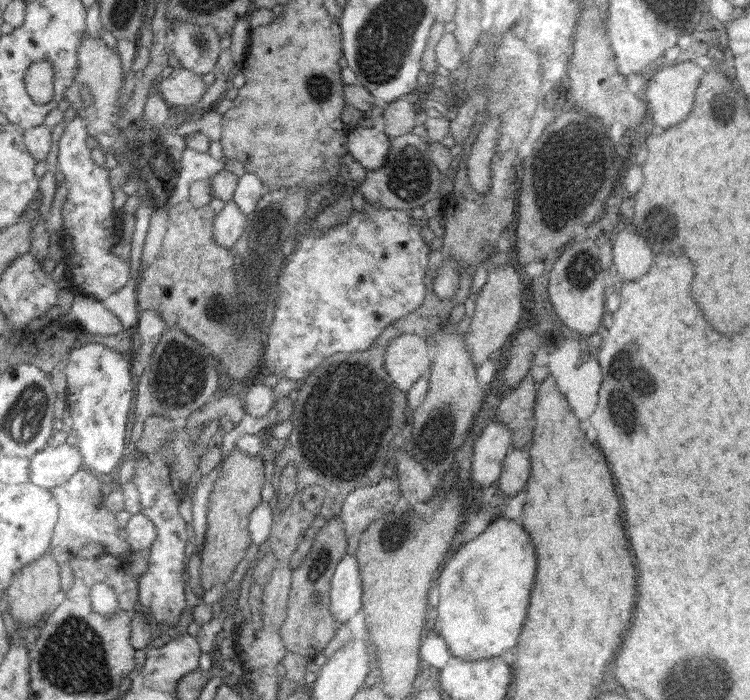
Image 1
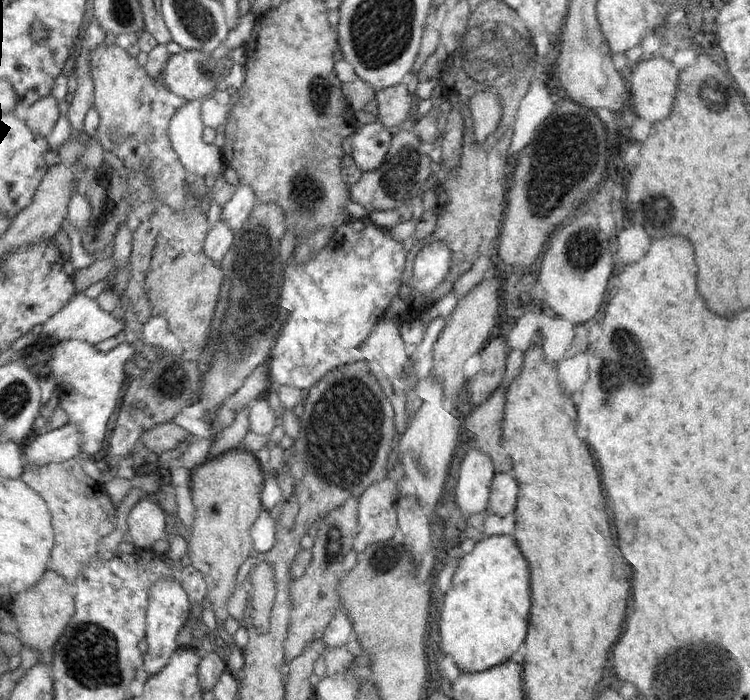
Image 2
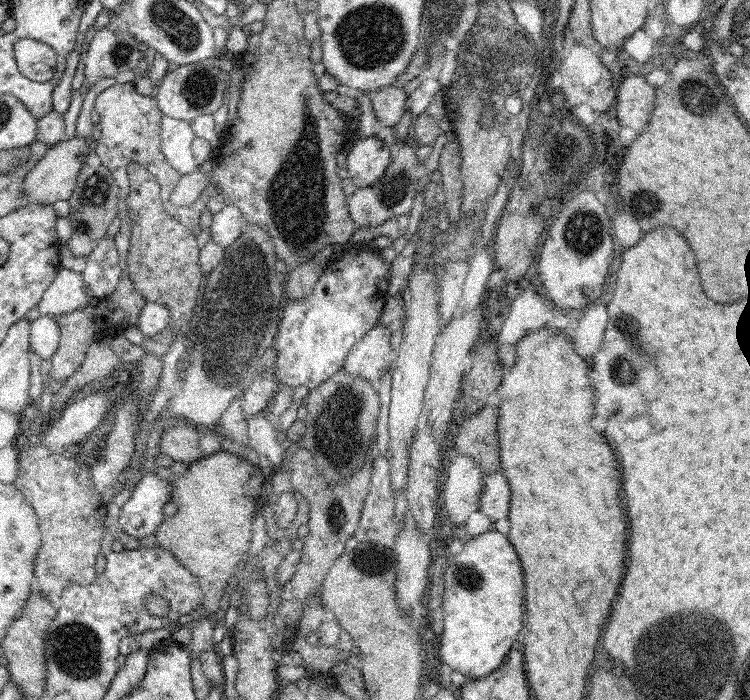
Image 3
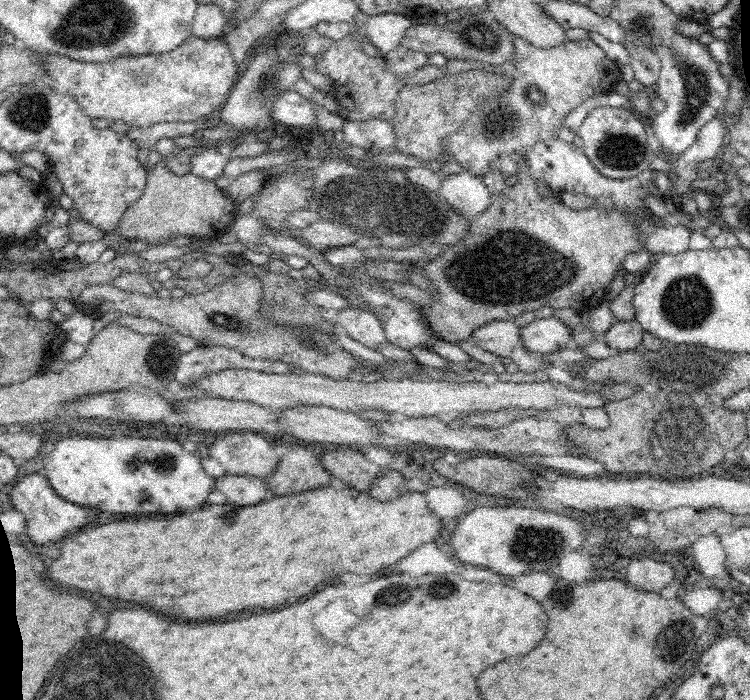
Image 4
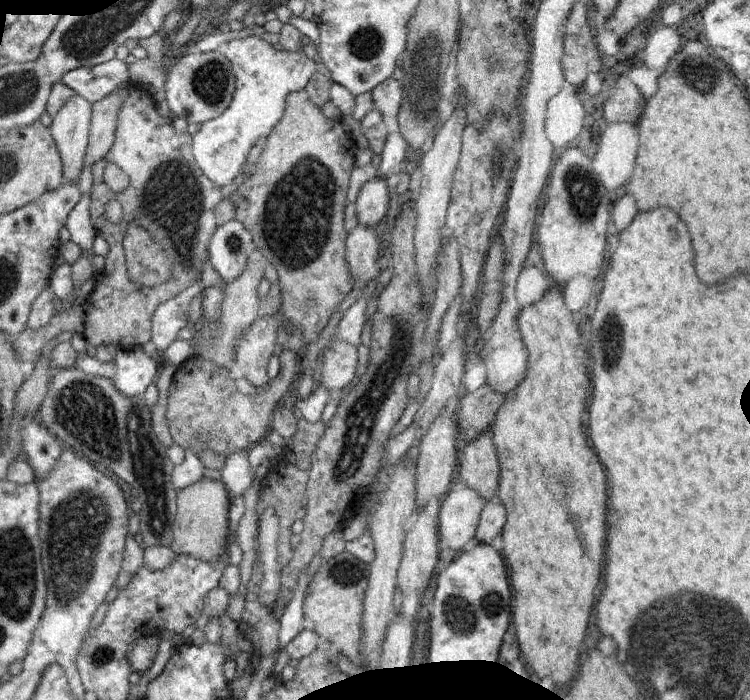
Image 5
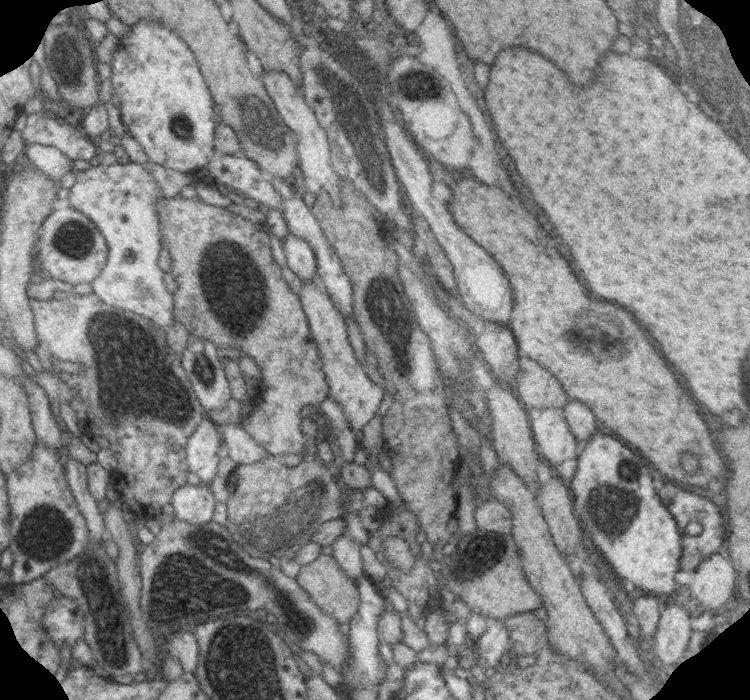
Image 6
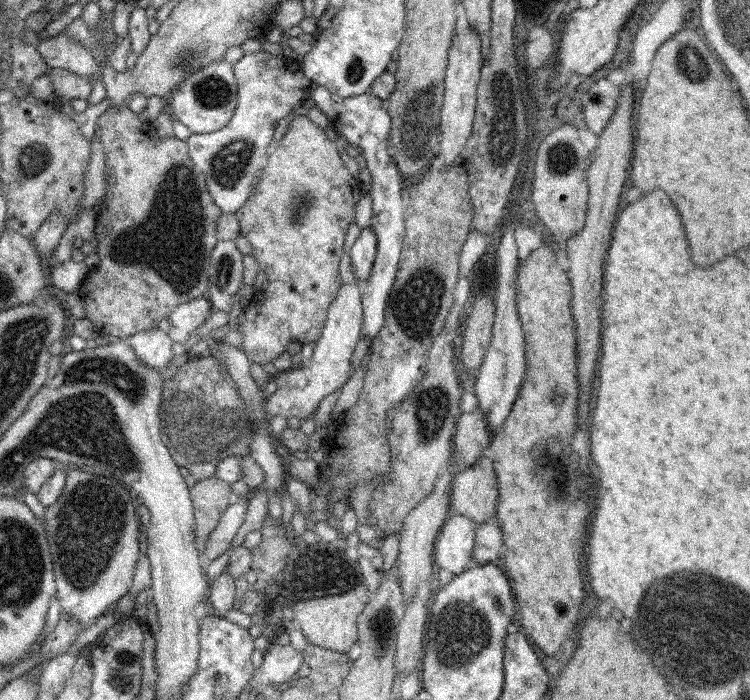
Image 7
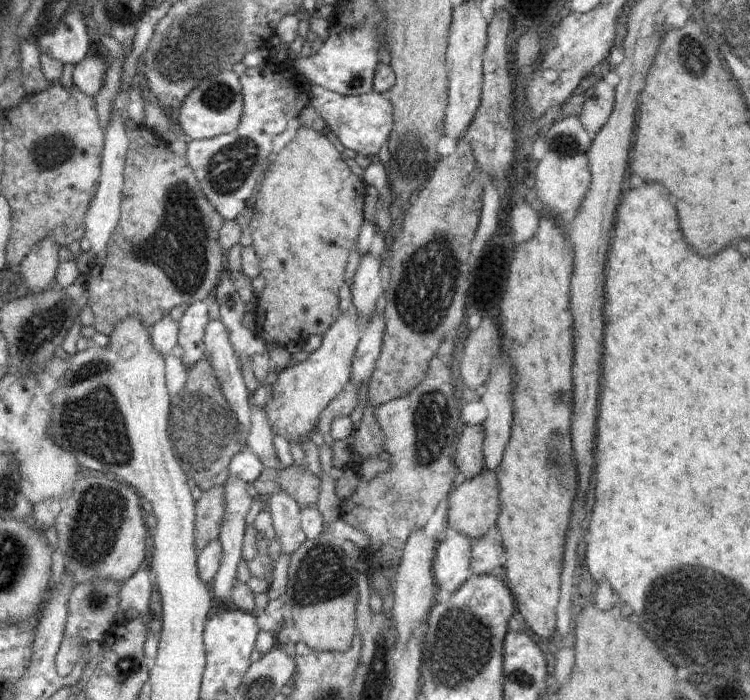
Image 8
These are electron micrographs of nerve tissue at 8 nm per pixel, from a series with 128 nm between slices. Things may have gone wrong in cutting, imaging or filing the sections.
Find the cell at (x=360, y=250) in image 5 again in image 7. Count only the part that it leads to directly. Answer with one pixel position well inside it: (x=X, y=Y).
(x=299, y=392)

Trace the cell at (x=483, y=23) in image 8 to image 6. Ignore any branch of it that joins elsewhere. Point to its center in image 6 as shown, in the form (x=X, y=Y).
(x=313, y=148)

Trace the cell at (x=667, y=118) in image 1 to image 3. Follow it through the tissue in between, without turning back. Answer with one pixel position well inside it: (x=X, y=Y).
(x=636, y=100)

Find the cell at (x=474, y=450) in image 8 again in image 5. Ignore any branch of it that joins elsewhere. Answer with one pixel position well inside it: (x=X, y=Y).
(x=479, y=409)

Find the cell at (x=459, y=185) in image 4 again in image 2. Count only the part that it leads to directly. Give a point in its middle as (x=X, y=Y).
(x=236, y=212)

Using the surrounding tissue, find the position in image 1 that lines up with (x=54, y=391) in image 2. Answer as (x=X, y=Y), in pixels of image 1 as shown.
(x=70, y=392)

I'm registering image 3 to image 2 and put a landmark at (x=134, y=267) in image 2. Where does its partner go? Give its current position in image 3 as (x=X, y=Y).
(x=121, y=252)

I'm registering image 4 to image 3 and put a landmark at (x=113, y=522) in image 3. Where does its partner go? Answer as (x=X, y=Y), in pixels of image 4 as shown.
(x=164, y=130)

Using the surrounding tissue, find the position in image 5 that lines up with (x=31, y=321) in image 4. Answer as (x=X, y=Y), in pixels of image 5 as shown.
(x=295, y=684)

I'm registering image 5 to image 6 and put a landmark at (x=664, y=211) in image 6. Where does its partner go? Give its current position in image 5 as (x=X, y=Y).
(x=692, y=420)

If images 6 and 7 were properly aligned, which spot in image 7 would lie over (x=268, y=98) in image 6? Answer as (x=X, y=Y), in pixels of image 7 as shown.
(x=445, y=82)

